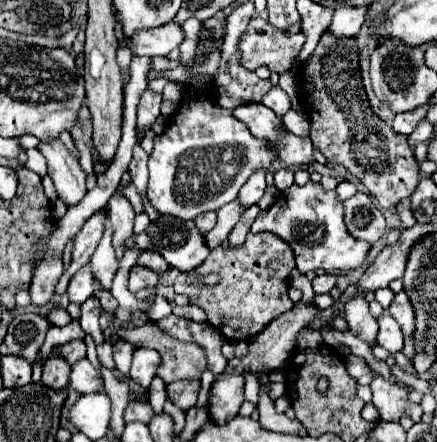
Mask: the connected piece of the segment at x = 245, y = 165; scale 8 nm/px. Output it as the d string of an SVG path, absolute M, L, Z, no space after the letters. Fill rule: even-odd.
M187 85L185 91L187 91L185 99L179 111L171 117L165 133L153 139L155 147L149 157L147 197L161 215L173 215L179 219L195 219L201 213L217 211L223 205L235 201L239 189L245 185L249 175L253 175L253 171L259 171L259 169L267 171L271 163L277 159L277 155L273 155L273 147L269 147L265 139L257 139L255 135L251 135L245 123L229 115L229 109L219 107L219 103L211 99L207 89L197 87L197 85Z

